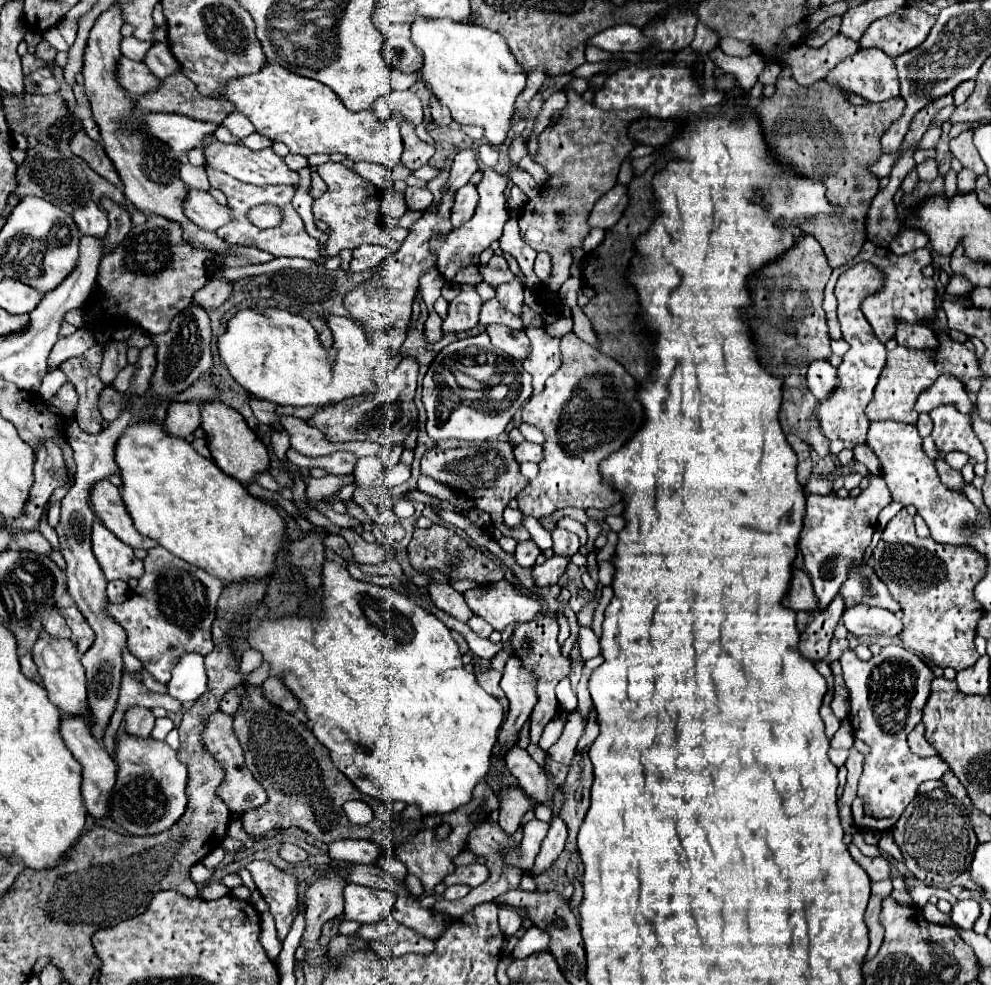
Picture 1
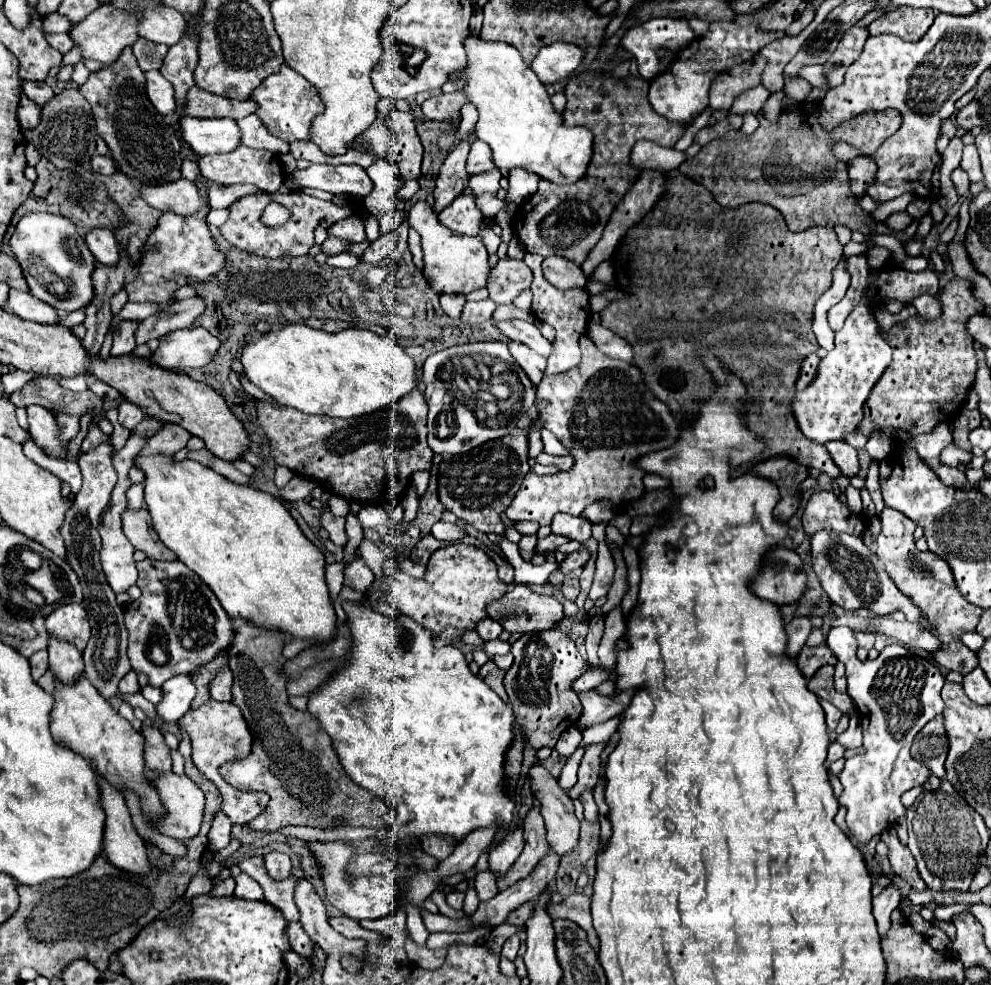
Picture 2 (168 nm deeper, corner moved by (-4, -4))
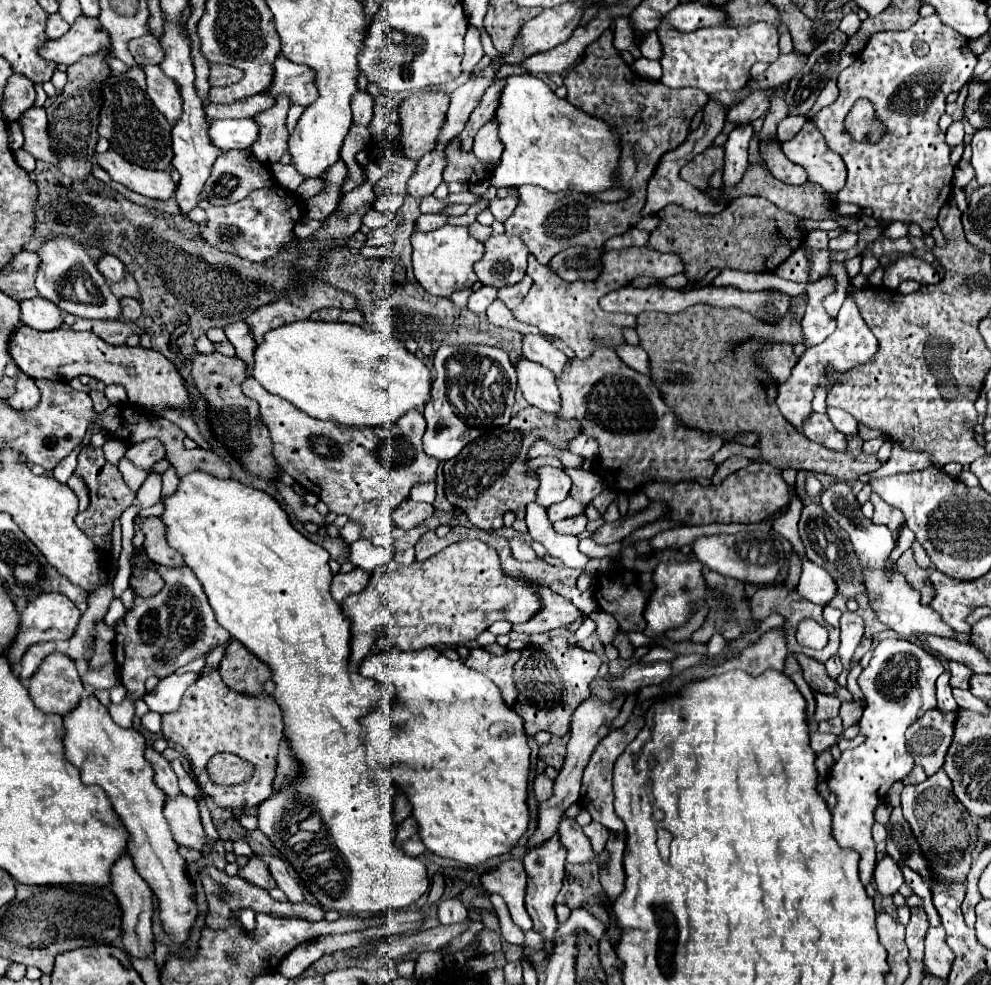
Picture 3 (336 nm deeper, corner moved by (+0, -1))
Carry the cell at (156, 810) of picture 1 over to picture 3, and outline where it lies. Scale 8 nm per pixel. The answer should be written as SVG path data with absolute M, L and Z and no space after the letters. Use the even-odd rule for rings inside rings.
M184 794L176 798L166 798L164 816L168 820L172 836L180 846L194 848L198 852L206 848L206 832L200 822L200 810L192 798Z

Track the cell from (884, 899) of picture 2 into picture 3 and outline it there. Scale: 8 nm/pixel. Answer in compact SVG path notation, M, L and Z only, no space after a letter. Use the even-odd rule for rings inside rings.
M884 856L874 870L874 878L876 878L876 890L884 896L892 896L894 892L898 892L898 888L904 884L904 876L900 866L890 858Z

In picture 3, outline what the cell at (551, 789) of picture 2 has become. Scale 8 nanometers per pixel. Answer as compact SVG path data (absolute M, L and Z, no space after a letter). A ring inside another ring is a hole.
M564 818L560 822L558 834L560 834L560 842L568 848L566 860L570 864L586 864L586 862L592 862L596 858L588 836L582 832L582 828L576 824L576 820Z

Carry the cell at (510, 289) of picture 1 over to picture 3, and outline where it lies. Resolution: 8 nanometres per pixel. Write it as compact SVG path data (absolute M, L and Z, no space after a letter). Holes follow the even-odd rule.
M492 234L484 242L484 256L474 264L474 272L482 284L512 286L524 278L528 254L530 250L520 236Z

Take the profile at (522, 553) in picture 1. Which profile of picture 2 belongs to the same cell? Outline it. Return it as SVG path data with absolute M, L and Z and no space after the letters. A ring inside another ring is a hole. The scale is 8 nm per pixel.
M550 535L550 537L546 537L546 539L538 539L538 543L536 543L536 551L538 553L550 553L550 551L554 551L554 549L558 549L560 545L564 545L568 539L564 539L564 537L558 537L558 535Z

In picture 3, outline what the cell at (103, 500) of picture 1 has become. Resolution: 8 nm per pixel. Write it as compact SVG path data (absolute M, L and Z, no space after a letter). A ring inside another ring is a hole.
M160 518L142 520L142 532L146 536L144 548L152 562L156 562L160 566L168 566L168 568L184 566L182 556L174 548L170 548L166 542L166 526Z

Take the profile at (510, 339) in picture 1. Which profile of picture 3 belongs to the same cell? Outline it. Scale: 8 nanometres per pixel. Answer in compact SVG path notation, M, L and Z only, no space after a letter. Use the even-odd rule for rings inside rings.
M520 358L516 370L518 370L518 386L528 404L540 408L542 412L558 414L562 400L552 372L548 372L548 368L540 364L532 364L528 358Z

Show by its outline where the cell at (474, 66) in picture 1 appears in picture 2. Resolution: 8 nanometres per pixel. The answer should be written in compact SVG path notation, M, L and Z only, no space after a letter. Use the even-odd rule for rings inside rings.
M468 35L464 39L464 49L468 55L468 65L460 71L454 71L450 75L450 81L452 83L462 81L464 87L460 91L478 109L478 123L474 131L480 141L486 141L492 147L494 165L500 171L510 171L514 167L526 167L538 173L540 177L550 179L560 185L574 183L576 179L580 179L592 157L592 133L586 127L564 127L562 117L554 113L552 109L546 87L540 83L536 73L524 63L520 51L502 41L484 41L478 35Z

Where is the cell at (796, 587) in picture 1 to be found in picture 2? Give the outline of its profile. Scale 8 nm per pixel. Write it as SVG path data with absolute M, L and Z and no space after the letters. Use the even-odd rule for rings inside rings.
M774 547L764 561L764 571L752 583L752 591L776 605L794 605L802 599L806 589L806 573L802 559L786 549Z

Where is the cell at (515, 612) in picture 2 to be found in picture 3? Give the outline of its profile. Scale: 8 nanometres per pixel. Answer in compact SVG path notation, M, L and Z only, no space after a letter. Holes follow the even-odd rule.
M540 588L540 596L544 596L544 612L538 612L526 624L514 624L512 628L516 632L526 632L526 634L552 632L570 626L578 618L584 618L584 614L570 600L554 594L552 590Z

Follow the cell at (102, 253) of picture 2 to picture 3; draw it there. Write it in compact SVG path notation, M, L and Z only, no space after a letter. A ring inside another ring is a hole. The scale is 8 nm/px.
M104 254L104 258L98 260L98 270L102 272L102 276L106 276L112 282L120 282L126 276L126 268L120 260L116 260L116 256L112 254Z

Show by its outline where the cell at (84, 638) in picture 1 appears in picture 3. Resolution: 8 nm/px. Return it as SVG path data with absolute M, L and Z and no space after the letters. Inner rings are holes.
M46 592L46 594L38 594L34 600L30 600L22 612L22 630L16 638L16 642L10 646L6 658L10 662L10 666L14 668L20 662L20 656L26 652L28 646L36 644L36 642L56 642L56 640L70 640L72 632L76 630L76 624L80 620L80 610L74 606L74 602L58 592Z

